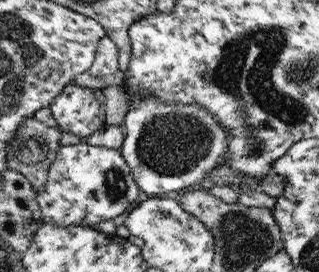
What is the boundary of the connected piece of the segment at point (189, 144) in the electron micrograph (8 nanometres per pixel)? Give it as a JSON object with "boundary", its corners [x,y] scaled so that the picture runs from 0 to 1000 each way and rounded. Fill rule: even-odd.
{"boundary":[[[401,349],[408,401],[386,445],[386,574],[448,710],[486,724],[602,691],[687,618],[718,555],[721,496],[627,382],[514,379],[473,357]]]}

